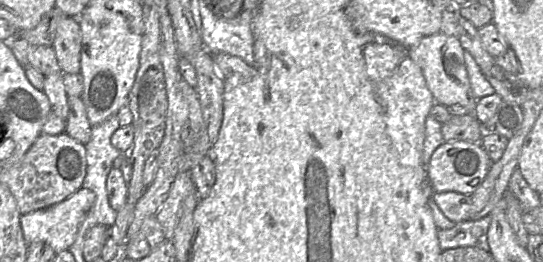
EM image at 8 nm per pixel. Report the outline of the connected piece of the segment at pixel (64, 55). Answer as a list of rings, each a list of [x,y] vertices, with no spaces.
[[[78,18],[61,19],[52,46],[61,71],[67,74],[79,74],[81,31]]]

